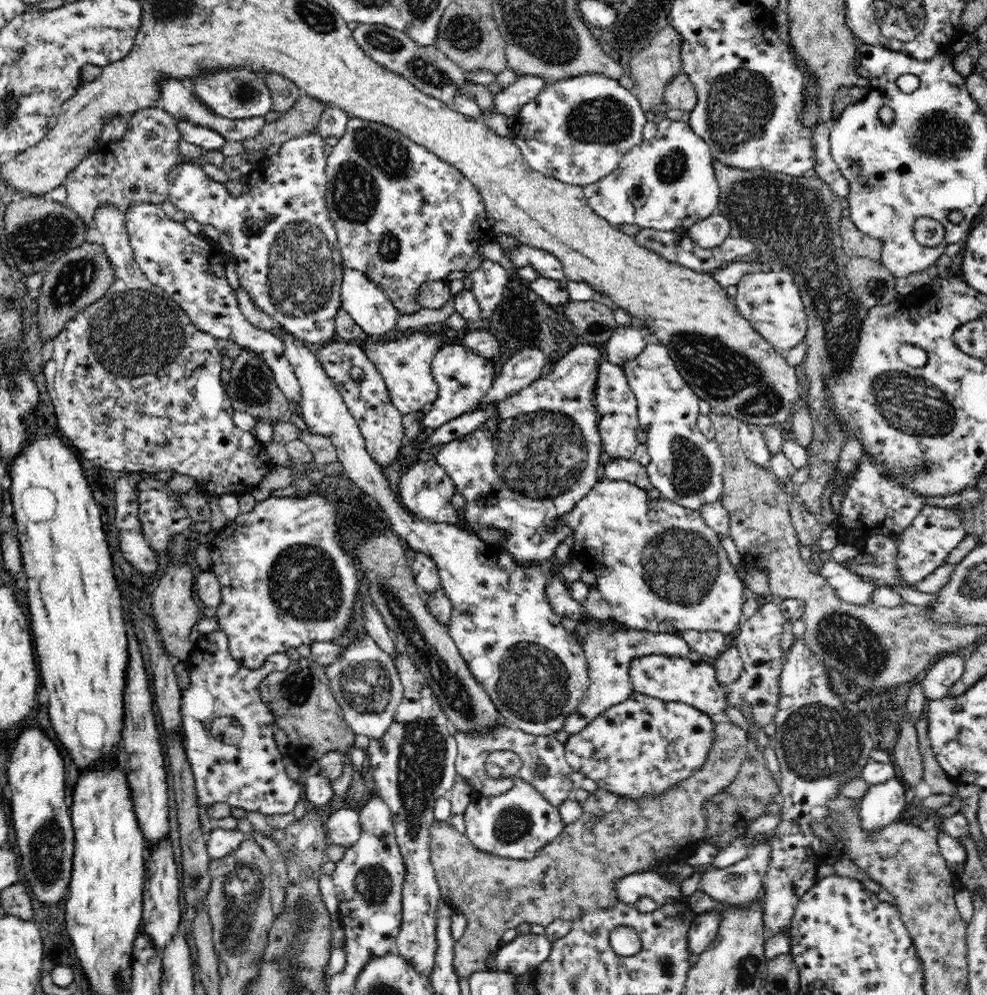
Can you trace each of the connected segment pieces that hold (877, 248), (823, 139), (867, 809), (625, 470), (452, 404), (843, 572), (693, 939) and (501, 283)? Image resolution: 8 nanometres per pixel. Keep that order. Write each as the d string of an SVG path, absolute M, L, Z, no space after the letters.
M841 217L842 249L847 259L870 258L880 261L882 258L883 243L868 235L864 235L850 217Z
M833 119L827 120L824 124L816 126L816 130L813 132L813 141L815 142L814 155L816 155L814 170L818 178L830 185L830 189L838 197L844 198L849 195L849 186L848 180L844 178L844 175L838 170L836 163L833 162L830 152L828 134L829 129L832 128L832 124Z
M895 776L881 784L870 785L860 800L860 821L870 831L899 821L909 799L910 790Z
M616 458L605 465L605 477L612 480L630 481L638 488L649 493L651 500L659 500L660 494L656 492L650 482L647 468L633 458Z
M451 343L442 346L435 356L432 373L439 391L432 402L431 410L423 418L423 425L434 430L461 414L468 414L492 386L494 374L498 374L498 366L493 360L478 356L476 351L465 350L464 347Z
M829 560L822 564L818 574L831 584L839 598L850 604L870 603L870 596L877 589L870 579L850 572L844 564L836 560Z
M704 912L695 916L688 936L692 962L709 944L717 937L720 926L721 914L719 912Z
M484 260L478 270L469 274L472 280L472 293L478 301L482 323L492 316L504 296L511 272L500 264Z

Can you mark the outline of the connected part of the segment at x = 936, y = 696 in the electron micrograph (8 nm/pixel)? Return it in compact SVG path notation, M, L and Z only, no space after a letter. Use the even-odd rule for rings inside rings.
M956 655L947 656L947 658L940 659L934 664L924 680L921 680L926 702L942 700L942 697L947 698L951 686L957 680L961 680L964 662L964 657Z

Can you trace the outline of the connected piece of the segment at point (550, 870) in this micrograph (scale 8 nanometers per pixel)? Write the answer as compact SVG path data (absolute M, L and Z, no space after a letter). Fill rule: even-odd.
M726 719L715 720L716 740L712 744L707 763L679 787L655 798L632 800L611 792L596 789L584 800L581 818L563 828L563 834L548 844L532 860L514 860L488 855L470 843L464 832L454 829L449 822L436 820L428 826L429 859L437 878L440 894L450 899L452 910L462 912L467 924L464 934L454 944L454 970L459 977L487 970L485 960L496 950L506 930L516 929L522 922L548 926L554 920L572 921L588 909L605 907L619 900L614 882L638 872L650 871L654 862L678 863L686 860L706 837L704 802L733 786L741 763L751 748L747 733Z

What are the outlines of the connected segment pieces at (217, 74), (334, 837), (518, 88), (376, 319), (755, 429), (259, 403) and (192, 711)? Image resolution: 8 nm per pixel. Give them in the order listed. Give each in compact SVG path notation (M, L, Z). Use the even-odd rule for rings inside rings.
M202 67L197 75L190 77L195 86L197 98L203 106L219 118L240 120L268 114L272 108L272 95L262 76L247 67Z
M344 806L337 809L326 820L327 839L330 843L348 849L358 838L360 833L359 811Z
M519 75L508 88L494 94L489 112L514 118L515 114L537 93L548 85L550 80L537 78L534 75Z
M344 266L342 276L341 308L352 317L352 320L362 328L367 336L382 336L394 331L400 309L397 308L395 302L392 302L388 294L361 270Z
M741 422L738 426L738 438L741 442L744 454L756 465L763 465L763 468L770 467L770 458L772 453L766 447L764 439L763 427L761 425Z
M241 348L236 360L233 360L233 362L230 380L225 383L233 409L235 411L242 410L248 412L255 419L261 418L261 420L269 420L270 422L286 420L288 410L292 409L291 403L279 389L277 382L274 380L273 373L263 362L262 358L252 354L252 351Z
M213 630L201 635L188 655L186 668L189 672L190 687L181 692L181 716L184 728L184 749L195 779L198 806L202 804L226 803L248 812L261 812L265 816L288 814L296 802L303 799L301 781L294 781L285 772L282 756L275 740L273 713L261 700L260 683L270 674L283 671L291 663L286 653L278 653L270 662L260 668L248 668L231 660L229 640L224 631Z

